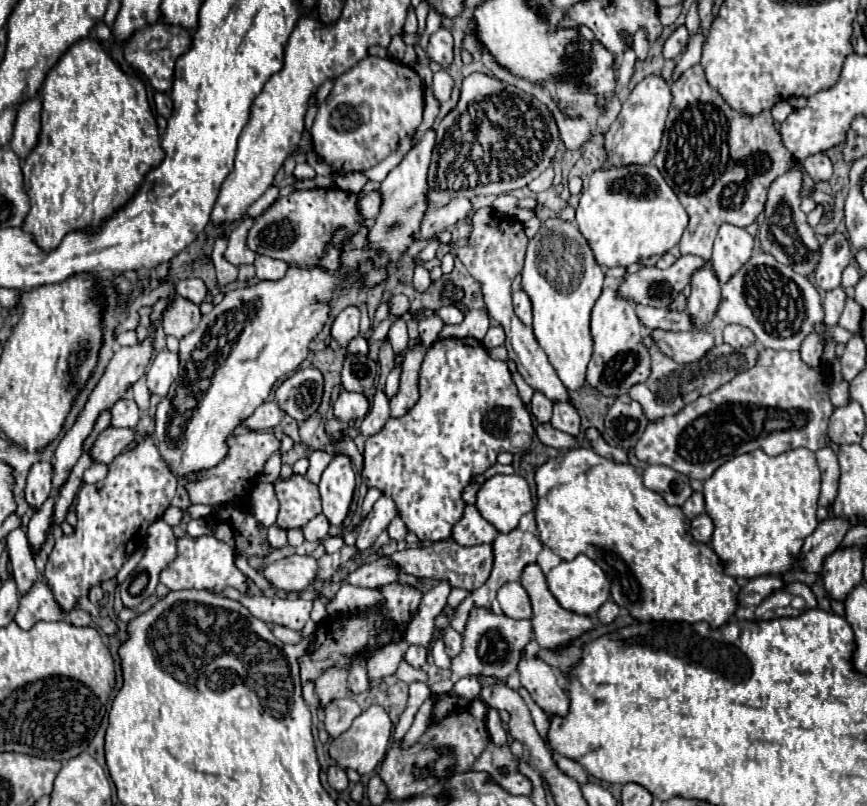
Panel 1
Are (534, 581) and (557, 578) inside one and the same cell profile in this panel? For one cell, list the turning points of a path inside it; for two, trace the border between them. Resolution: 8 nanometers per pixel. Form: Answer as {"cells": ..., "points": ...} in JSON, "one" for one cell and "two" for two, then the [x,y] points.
{"cells":"two","points":[[546,576],[548,589],[550,589],[551,594],[558,601],[559,606],[564,607],[568,611],[573,611],[575,614],[594,617]]}

